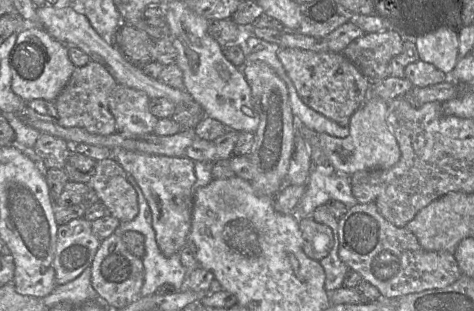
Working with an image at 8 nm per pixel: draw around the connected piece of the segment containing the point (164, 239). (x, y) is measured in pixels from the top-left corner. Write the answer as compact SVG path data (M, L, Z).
M114 149L114 159L134 177L152 213L152 226L160 251L167 257L178 253L188 243L191 209L195 193L195 162L183 157L149 155Z

